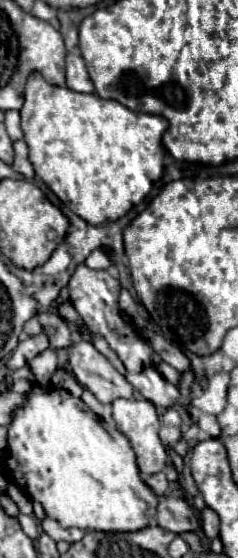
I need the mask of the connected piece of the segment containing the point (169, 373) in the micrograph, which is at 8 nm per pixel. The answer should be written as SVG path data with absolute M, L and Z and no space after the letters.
M161 362L161 364L157 366L157 370L163 374L163 378L165 378L165 380L169 380L169 382L171 382L171 384L175 384L175 386L179 386L179 382L181 382L181 374L179 374L175 368L171 368L169 364Z

